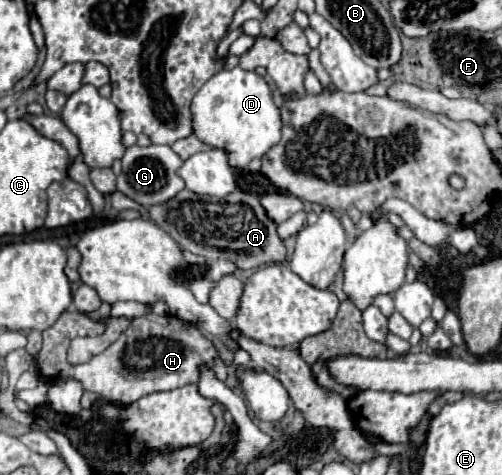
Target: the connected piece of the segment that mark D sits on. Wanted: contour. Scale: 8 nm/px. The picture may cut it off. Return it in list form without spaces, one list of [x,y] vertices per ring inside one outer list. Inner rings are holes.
[[[224,68],[212,76],[192,100],[192,126],[194,136],[202,142],[228,152],[228,162],[238,168],[246,168],[250,160],[262,158],[274,144],[280,142],[280,108],[272,98],[272,90],[266,80],[252,72],[236,68]]]

